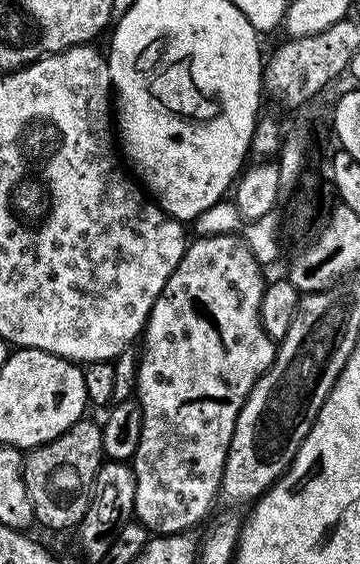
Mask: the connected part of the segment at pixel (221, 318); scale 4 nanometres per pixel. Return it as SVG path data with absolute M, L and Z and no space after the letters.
M223 233L218 236L206 236L195 238L185 248L184 255L178 267L170 275L166 287L158 295L154 307L148 316L148 323L144 327L142 342L144 350L139 350L139 365L136 371L136 386L134 397L140 407L140 438L136 454L132 456L131 466L134 471L134 517L145 529L156 535L169 533L182 533L195 530L196 524L207 515L218 501L220 492L220 480L226 463L226 455L230 447L230 439L234 435L234 427L246 399L252 388L258 383L258 379L270 368L276 358L277 342L262 327L260 308L262 307L262 295L266 284L265 270L262 268L253 254L252 248L241 236L237 234Z

